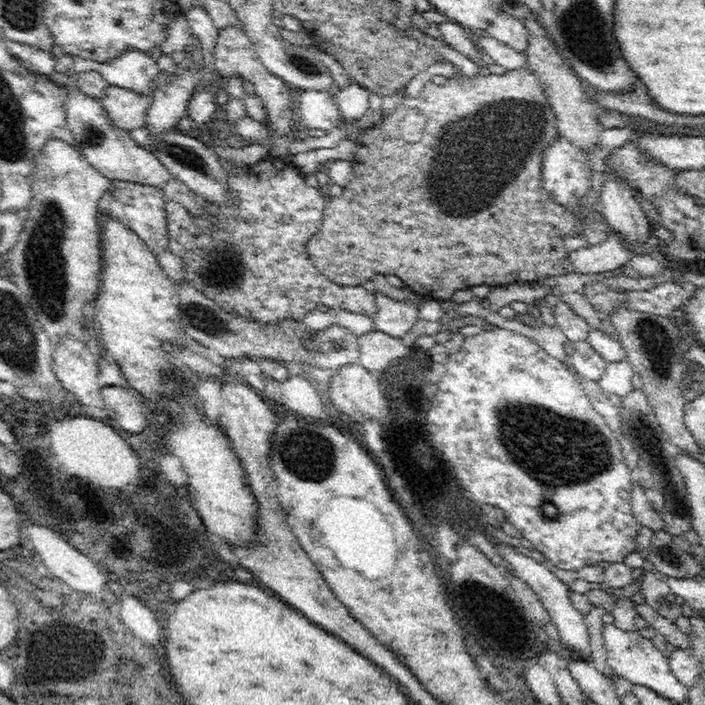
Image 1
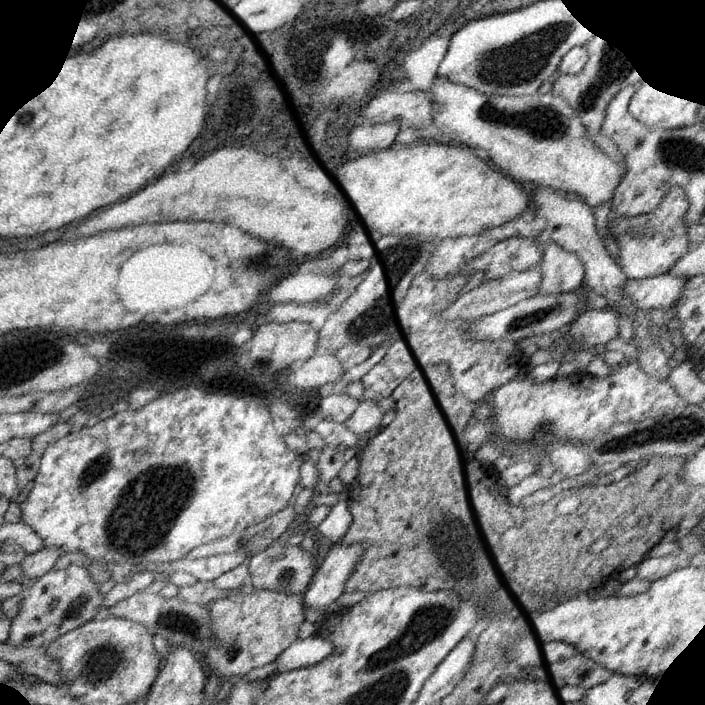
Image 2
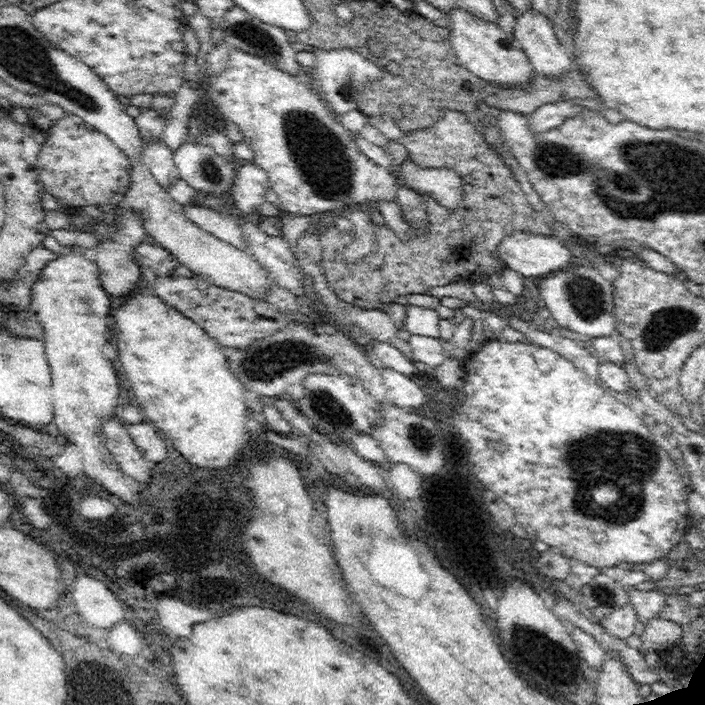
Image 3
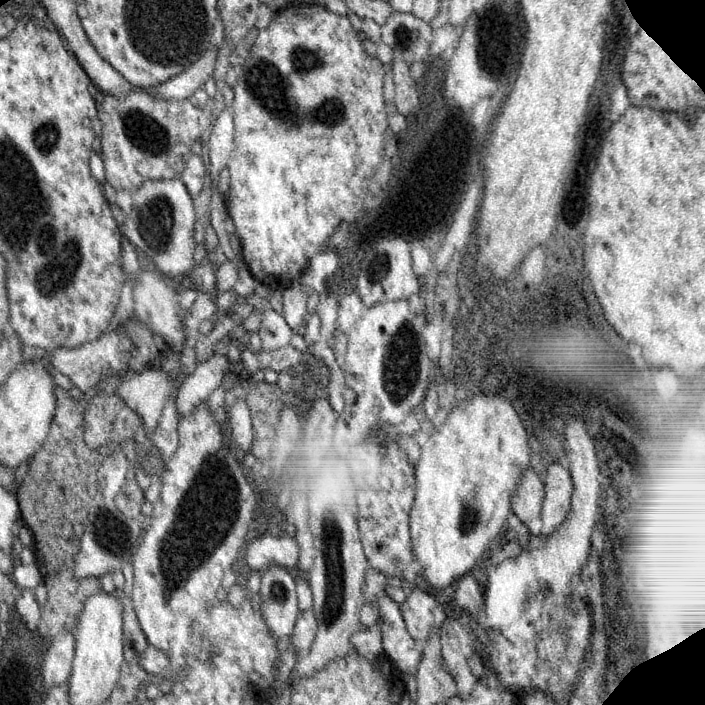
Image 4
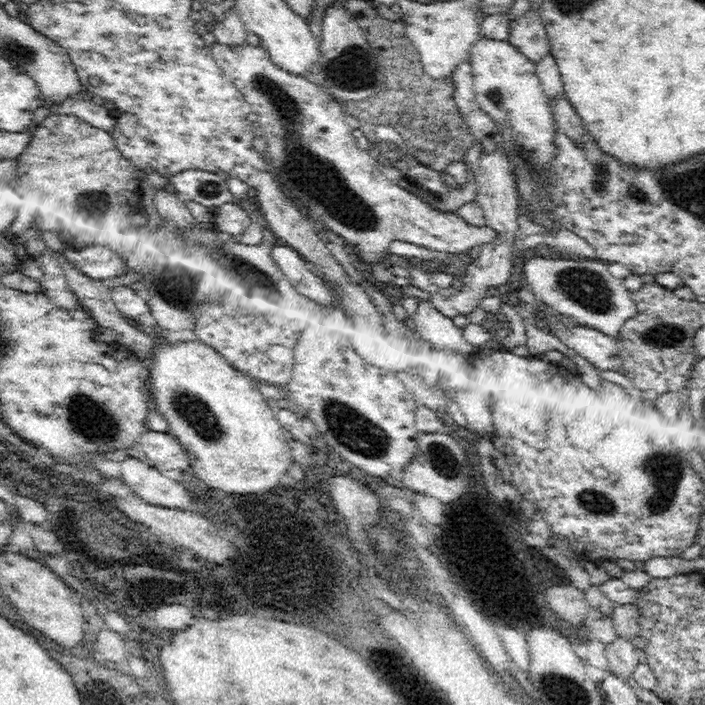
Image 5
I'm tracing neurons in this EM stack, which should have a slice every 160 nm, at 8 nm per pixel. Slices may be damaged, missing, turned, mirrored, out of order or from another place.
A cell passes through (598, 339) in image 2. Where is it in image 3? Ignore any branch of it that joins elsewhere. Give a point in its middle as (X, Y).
(209, 174)

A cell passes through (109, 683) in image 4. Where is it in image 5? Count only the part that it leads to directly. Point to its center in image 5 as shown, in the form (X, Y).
(287, 40)

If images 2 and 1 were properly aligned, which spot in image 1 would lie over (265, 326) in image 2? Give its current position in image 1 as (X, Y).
(361, 434)

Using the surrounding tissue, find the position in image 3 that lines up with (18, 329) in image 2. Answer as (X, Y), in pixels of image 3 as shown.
(506, 655)

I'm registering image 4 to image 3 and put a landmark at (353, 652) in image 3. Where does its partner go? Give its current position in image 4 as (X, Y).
(587, 216)

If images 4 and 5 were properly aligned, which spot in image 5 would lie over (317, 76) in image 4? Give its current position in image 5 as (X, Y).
(627, 509)

